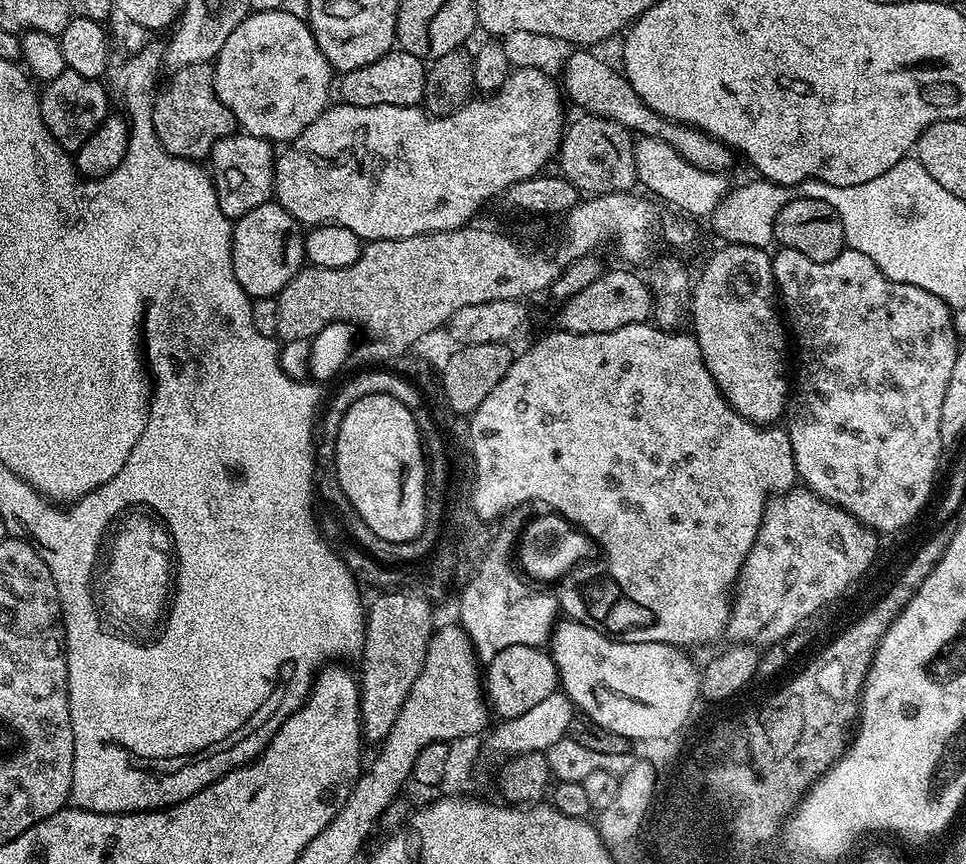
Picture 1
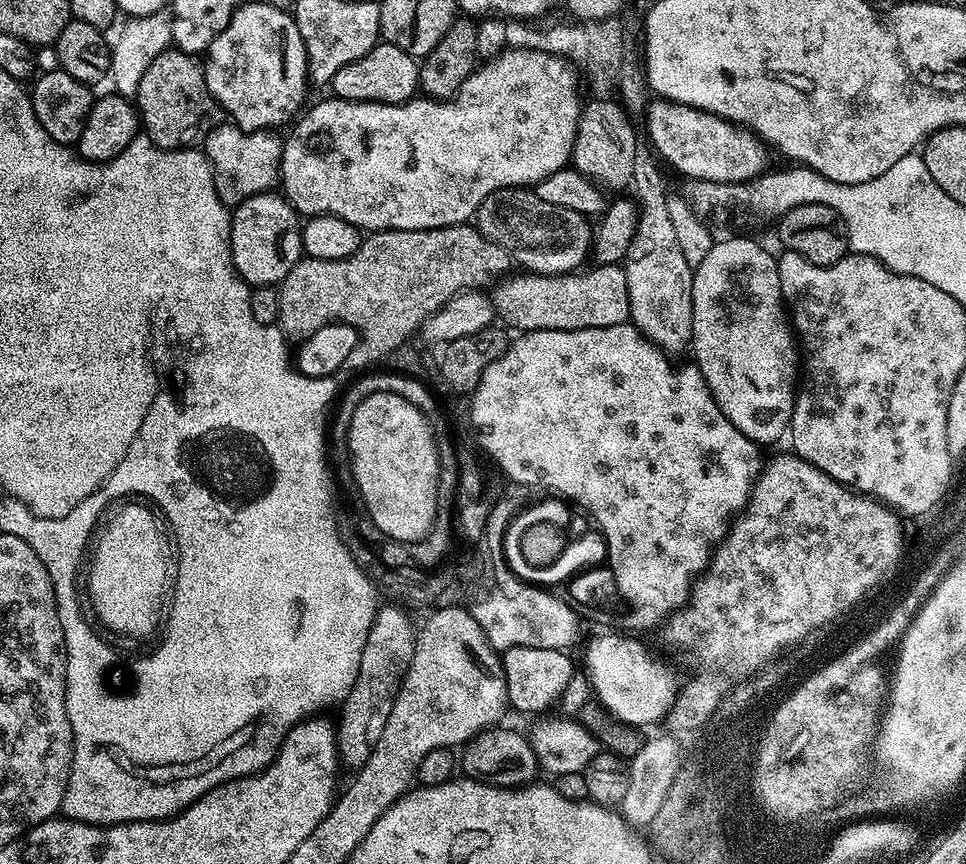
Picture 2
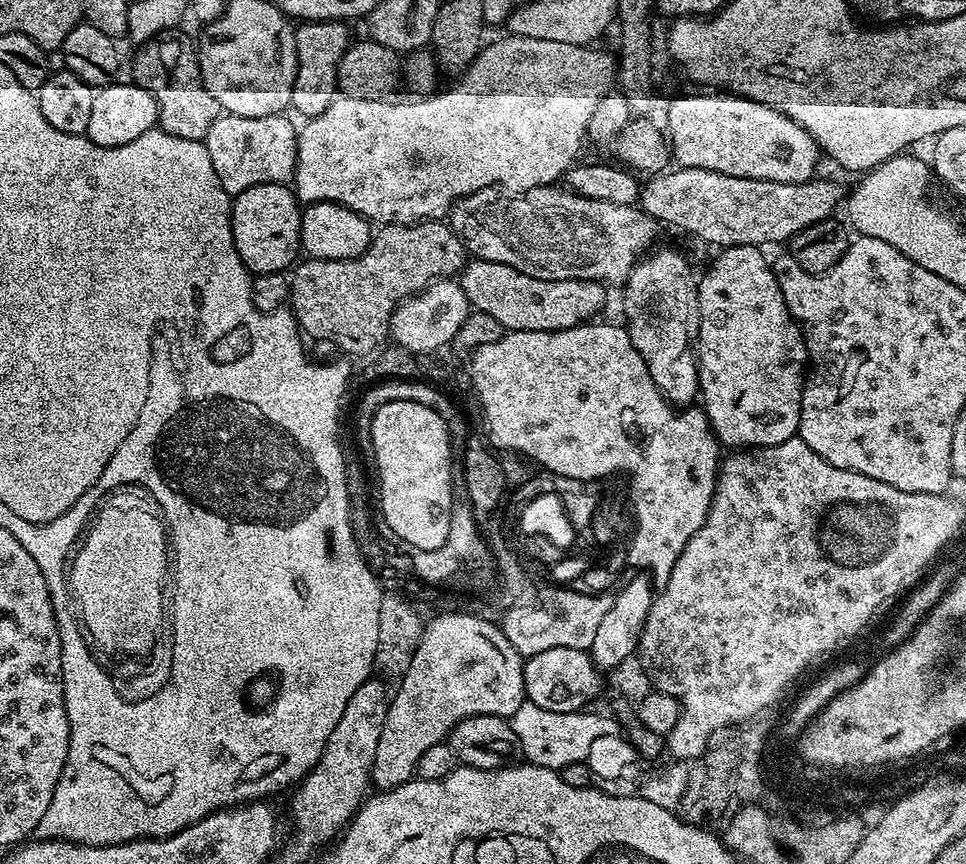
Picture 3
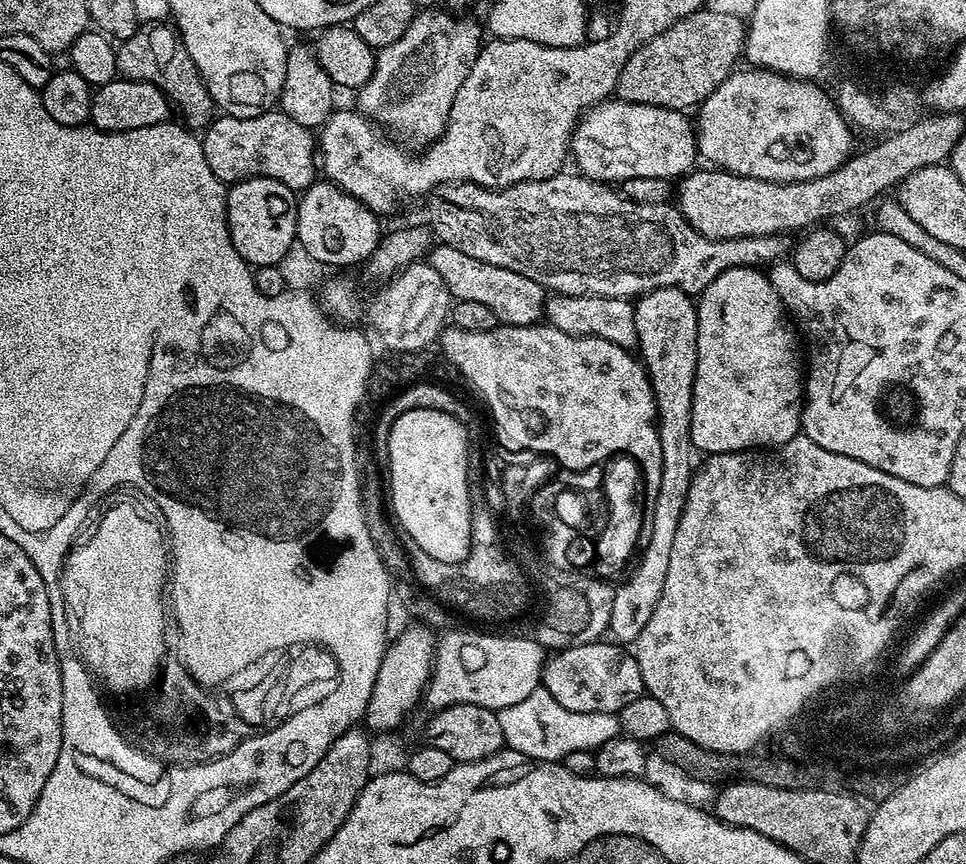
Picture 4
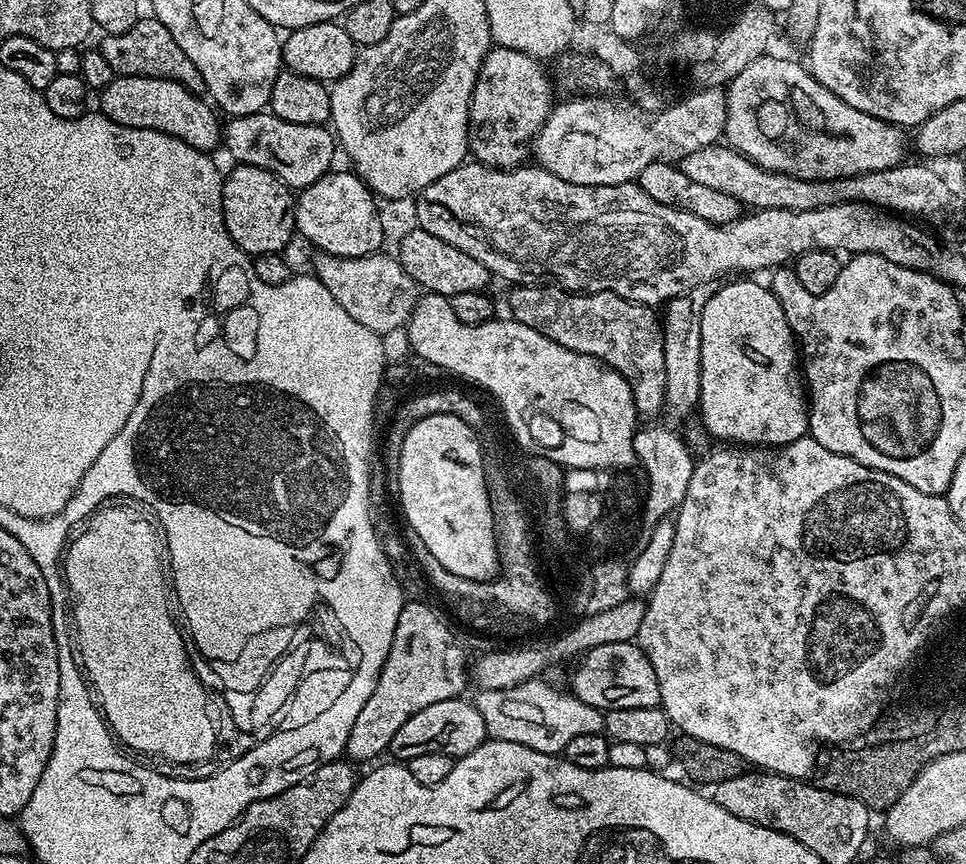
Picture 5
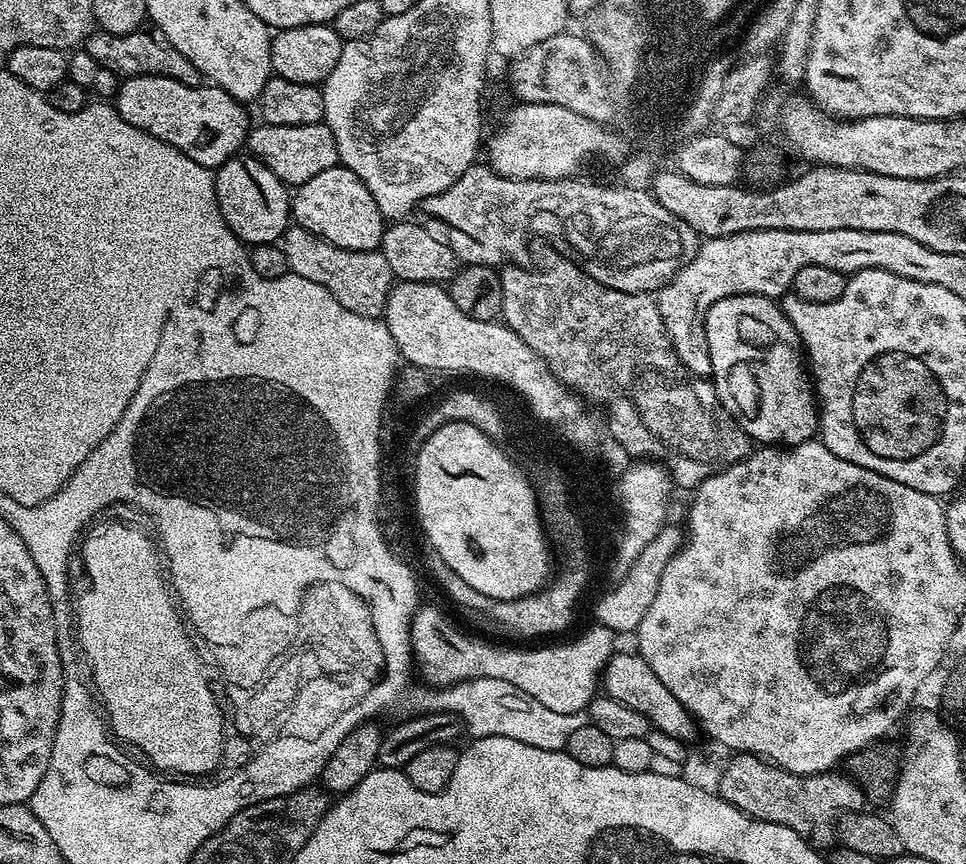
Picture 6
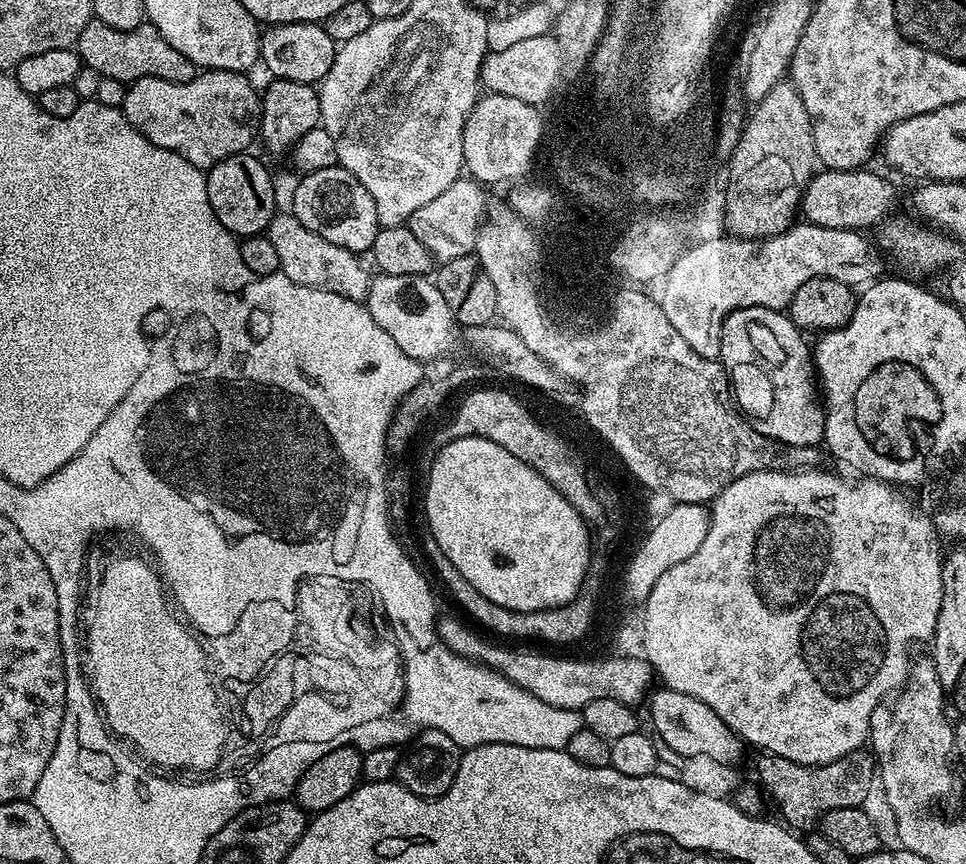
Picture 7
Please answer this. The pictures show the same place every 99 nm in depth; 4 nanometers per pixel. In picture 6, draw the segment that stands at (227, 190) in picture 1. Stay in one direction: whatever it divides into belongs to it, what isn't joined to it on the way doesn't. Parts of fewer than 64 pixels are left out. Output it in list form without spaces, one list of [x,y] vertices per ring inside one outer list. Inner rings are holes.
[[[257,123],[249,131],[246,141],[246,148],[251,155],[259,160],[271,170],[285,186],[299,186],[310,182],[310,178],[322,174],[322,170],[330,170],[340,164],[340,155],[338,154],[338,142],[334,142],[334,134],[330,126],[326,123],[318,124],[266,124]]]

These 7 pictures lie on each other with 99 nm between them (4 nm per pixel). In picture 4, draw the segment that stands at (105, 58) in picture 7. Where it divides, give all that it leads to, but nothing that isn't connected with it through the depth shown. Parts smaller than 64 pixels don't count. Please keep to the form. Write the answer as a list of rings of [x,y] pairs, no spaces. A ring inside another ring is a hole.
[[[164,22],[145,23],[130,38],[119,41],[116,70],[123,79],[150,82],[158,86],[169,105],[175,111],[176,108],[180,111],[179,119],[189,129],[203,130],[212,123],[214,105],[210,90],[206,90],[206,82],[202,82],[202,74],[198,74],[198,66],[194,66],[194,58],[190,58],[175,27]]]

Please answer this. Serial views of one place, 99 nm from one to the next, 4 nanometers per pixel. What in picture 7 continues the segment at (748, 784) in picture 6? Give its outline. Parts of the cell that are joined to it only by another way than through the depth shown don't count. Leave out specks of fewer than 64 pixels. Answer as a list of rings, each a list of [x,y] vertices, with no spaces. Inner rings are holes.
[[[864,750],[846,754],[829,764],[795,764],[781,756],[773,756],[771,754],[760,754],[757,756],[760,757],[756,760],[755,783],[767,793],[770,800],[770,795],[772,795],[772,800],[776,803],[777,810],[784,815],[782,817],[783,823],[796,830],[808,827],[808,829],[811,829],[819,821],[820,817],[830,810],[861,807],[865,803],[863,800],[872,792],[872,784],[874,788],[878,780],[878,765],[875,759]]]

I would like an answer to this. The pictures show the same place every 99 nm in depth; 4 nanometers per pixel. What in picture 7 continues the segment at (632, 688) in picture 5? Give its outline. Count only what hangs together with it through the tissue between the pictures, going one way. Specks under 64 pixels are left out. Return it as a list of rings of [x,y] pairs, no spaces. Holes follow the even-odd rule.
[[[661,687],[659,691],[656,697],[651,697],[652,705],[648,708],[652,715],[651,731],[663,747],[665,744],[672,751],[673,757],[702,755],[731,766],[738,765],[740,748],[742,749],[740,737],[729,730],[726,722],[722,722],[722,718],[718,718],[718,714],[714,714],[714,710],[706,706],[706,702],[698,702],[698,698],[690,698],[690,694],[675,692],[672,688]]]

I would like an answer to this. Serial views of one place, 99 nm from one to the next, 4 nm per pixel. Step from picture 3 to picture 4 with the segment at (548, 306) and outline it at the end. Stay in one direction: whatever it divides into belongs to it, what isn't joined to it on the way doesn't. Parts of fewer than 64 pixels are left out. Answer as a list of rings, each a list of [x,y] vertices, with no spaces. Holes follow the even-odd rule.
[[[437,243],[427,253],[426,260],[442,278],[449,296],[466,302],[482,302],[482,306],[487,306],[500,324],[526,326],[537,323],[543,317],[545,288],[530,278],[522,278],[522,274],[514,274],[514,270],[482,262],[482,258],[473,258],[463,250],[454,250],[454,246],[442,243]]]

